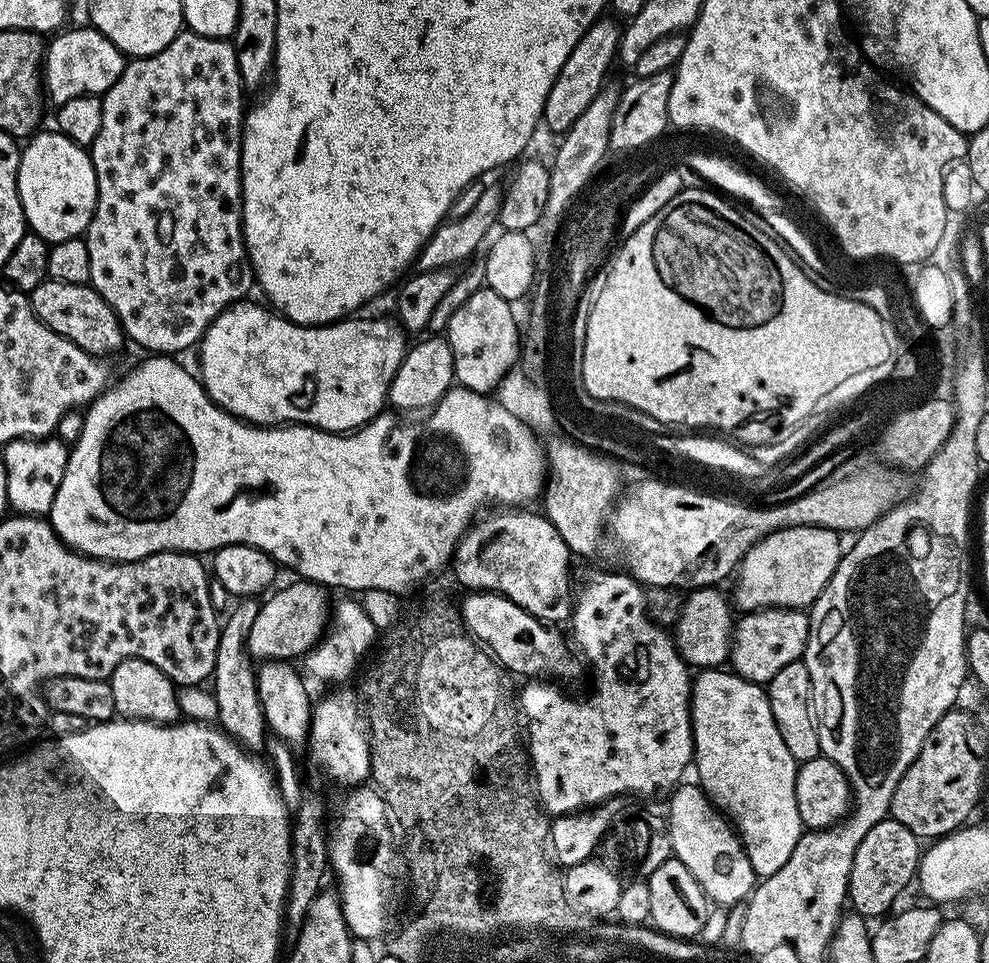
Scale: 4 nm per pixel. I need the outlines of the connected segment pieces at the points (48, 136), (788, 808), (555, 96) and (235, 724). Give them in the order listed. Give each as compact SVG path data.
M40 130L23 145L18 166L18 194L24 211L24 223L37 236L48 241L49 245L69 240L75 236L83 237L96 209L96 175L92 157L73 140L66 138L59 130L44 132Z
M731 670L697 671L692 681L692 742L695 779L734 825L757 877L782 870L802 835L795 798L798 762L778 734L767 691Z
M601 18L594 21L586 30L586 34L582 34L582 38L578 38L578 46L574 46L570 58L566 58L566 62L546 98L542 117L545 129L548 127L550 131L558 132L557 134L566 133L569 128L574 126L574 122L581 117L590 102L594 101L601 88L606 84L609 79L607 77L608 67L611 66L612 60L614 64L620 51L622 31L621 25L619 23L616 25L617 21L612 20Z
M244 598L237 604L240 605L237 608L235 605L223 617L220 626L218 654L210 677L210 691L217 700L219 727L241 745L260 750L266 744L266 725L262 702L259 700L257 669L254 667L253 657L248 654L248 635L254 627L254 618L258 618L261 601L256 598Z

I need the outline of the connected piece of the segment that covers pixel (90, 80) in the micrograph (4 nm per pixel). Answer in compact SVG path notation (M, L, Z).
M91 26L71 28L53 35L47 41L44 53L42 84L46 89L47 99L51 103L53 100L53 105L56 106L79 96L103 97L104 93L110 90L110 86L118 82L126 63L124 53L120 52L118 46L114 46L114 42L110 42L110 38L106 38L97 28Z

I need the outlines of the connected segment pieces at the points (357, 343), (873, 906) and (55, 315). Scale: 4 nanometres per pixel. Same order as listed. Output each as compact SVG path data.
M252 298L239 300L237 304L231 304L226 311L218 314L214 322L204 331L204 337L200 339L198 351L200 351L200 372L198 379L204 385L206 394L222 410L226 410L231 416L245 420L247 424L257 426L287 426L289 424L306 424L309 428L320 428L323 432L339 432L347 434L356 431L357 428L368 424L375 416L385 411L389 403L388 391L398 368L402 366L405 352L410 347L409 337L403 327L395 319L391 320L356 320L357 318L345 318L337 320L334 324L322 324L313 326L311 324L296 324L287 320L279 312L263 303L255 304Z
M889 818L873 826L854 850L854 866L850 866L848 899L851 911L865 918L883 917L893 911L892 903L904 892L908 883L915 881L920 867L922 840L901 822Z
M45 280L30 293L32 313L47 328L54 330L62 338L74 342L91 356L108 358L111 352L119 350L126 344L124 325L116 311L102 299L95 288L88 284L71 284L70 282L54 282Z

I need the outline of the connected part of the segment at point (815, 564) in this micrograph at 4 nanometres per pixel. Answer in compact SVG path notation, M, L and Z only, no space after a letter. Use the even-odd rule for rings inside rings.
M798 525L790 526L789 528L782 528L774 530L772 533L766 534L756 544L750 546L748 552L745 554L743 560L740 561L738 571L735 573L734 581L736 580L736 600L734 596L734 604L741 613L754 612L766 608L799 608L801 610L807 609L813 602L816 601L822 594L822 590L826 586L826 582L830 582L830 578L834 574L834 570L838 566L842 555L842 547L840 548L841 533L834 529L820 528L818 525Z

